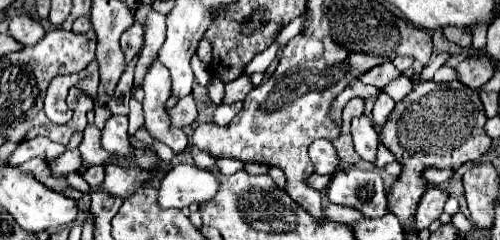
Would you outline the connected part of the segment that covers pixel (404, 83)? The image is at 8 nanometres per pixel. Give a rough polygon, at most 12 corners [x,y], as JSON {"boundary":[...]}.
{"boundary":[[401,73],[383,88],[395,102],[413,88],[410,76]]}

